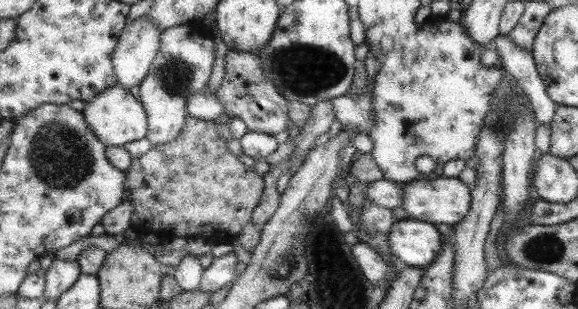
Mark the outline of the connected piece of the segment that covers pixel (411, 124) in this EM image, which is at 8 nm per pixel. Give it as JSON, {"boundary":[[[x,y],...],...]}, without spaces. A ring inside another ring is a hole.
{"boundary":[[[446,16],[444,17],[428,17],[421,25],[420,29],[416,31],[416,41],[412,41],[407,45],[409,47],[402,59],[390,64],[381,64],[381,68],[374,77],[374,110],[376,110],[376,127],[370,131],[370,136],[374,140],[374,151],[372,155],[375,157],[377,164],[384,170],[385,178],[404,184],[410,183],[420,179],[438,179],[443,176],[444,166],[452,160],[466,160],[476,159],[478,153],[478,144],[480,143],[480,132],[484,129],[484,122],[488,117],[488,112],[492,111],[492,95],[496,89],[498,89],[502,83],[502,79],[506,77],[506,72],[499,63],[487,67],[482,64],[482,50],[480,46],[471,35],[467,32],[467,29],[463,26],[462,21],[456,21],[452,23]],[[422,155],[430,156],[436,163],[435,168],[429,173],[420,173],[416,169],[416,159],[422,157]]]}

